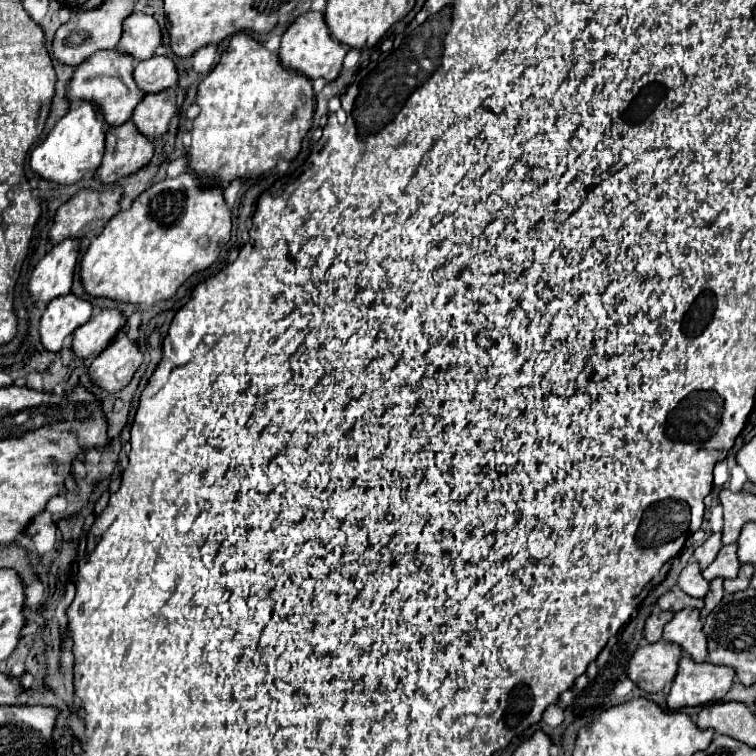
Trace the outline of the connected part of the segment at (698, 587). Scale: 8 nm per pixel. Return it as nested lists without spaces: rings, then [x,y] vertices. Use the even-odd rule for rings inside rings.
[[[691,562],[685,566],[677,584],[685,594],[689,594],[693,598],[703,598],[703,594],[709,590],[709,582],[705,582],[705,578],[701,578],[701,568],[697,566],[697,562]]]

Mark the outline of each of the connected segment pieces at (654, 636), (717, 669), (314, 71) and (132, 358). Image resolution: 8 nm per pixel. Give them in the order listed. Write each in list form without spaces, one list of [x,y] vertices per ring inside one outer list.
[[[653,612],[653,614],[647,618],[647,622],[645,622],[643,636],[645,636],[649,642],[661,640],[661,630],[663,630],[663,626],[669,622],[669,618],[673,618],[673,612]]]
[[[683,656],[679,660],[673,686],[667,694],[667,706],[669,710],[681,710],[687,706],[719,702],[729,692],[733,678],[733,668],[711,662],[697,664],[689,656]]]
[[[305,12],[285,30],[285,34],[281,38],[281,48],[279,48],[279,62],[287,70],[303,74],[309,80],[325,78],[327,82],[333,82],[341,72],[341,62],[343,62],[345,54],[347,54],[347,48],[331,38],[327,24],[323,20],[323,14]]]
[[[119,336],[91,362],[89,378],[95,386],[113,394],[131,382],[141,362],[143,354],[139,352],[139,346],[127,336]]]

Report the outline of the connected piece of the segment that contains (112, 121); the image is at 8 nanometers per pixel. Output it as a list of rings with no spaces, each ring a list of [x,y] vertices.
[[[101,50],[75,68],[75,74],[67,82],[65,98],[71,104],[79,100],[93,102],[95,106],[99,106],[107,126],[121,126],[131,118],[135,106],[145,96],[141,94],[141,90],[137,90],[137,84],[133,82],[133,66],[135,60],[127,54],[121,54],[117,50]]]

